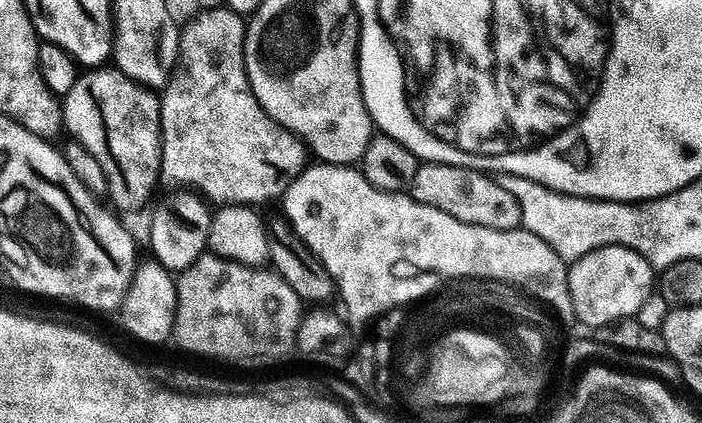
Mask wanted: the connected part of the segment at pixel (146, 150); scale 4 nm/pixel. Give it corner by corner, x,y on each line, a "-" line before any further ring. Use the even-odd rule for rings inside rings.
101,66
77,75
74,86
62,97
62,111
63,127
67,131
69,128
84,149
98,158
106,174
107,195
112,196
113,202
124,212
142,207
158,188
160,178
160,96
153,89
132,81
117,67

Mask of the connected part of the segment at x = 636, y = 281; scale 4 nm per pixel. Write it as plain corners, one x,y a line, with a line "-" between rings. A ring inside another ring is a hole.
607,244
571,261
568,284
577,321
589,330
595,330
603,324
613,324
615,320
635,317
642,302
653,295
654,269
642,254
623,248
621,244

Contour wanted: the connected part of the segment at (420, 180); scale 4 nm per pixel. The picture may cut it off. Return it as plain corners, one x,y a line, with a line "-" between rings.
421,163
413,176
410,194
418,202
434,206
434,210
442,210
467,224
477,224
494,230
519,229
520,211
514,194
509,194
503,183
487,171
479,171
463,168
460,164

